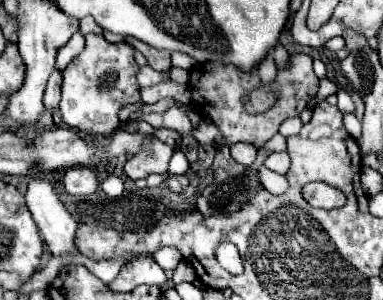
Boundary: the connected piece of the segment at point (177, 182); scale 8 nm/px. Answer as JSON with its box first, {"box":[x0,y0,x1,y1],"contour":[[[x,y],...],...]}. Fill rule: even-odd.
{"box":[166,176,188,194],"contour":[[[170,176],[166,180],[166,184],[170,186],[170,190],[174,190],[176,194],[180,194],[180,192],[184,192],[188,188],[188,176]]]}

